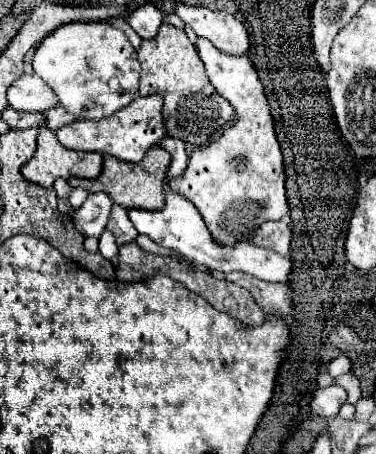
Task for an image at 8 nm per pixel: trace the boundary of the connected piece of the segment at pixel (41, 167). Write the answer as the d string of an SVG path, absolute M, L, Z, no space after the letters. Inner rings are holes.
M48 127L38 129L38 147L34 157L22 165L22 175L26 181L52 187L54 179L70 177L98 177L102 171L100 153L70 151L60 145L56 135Z

